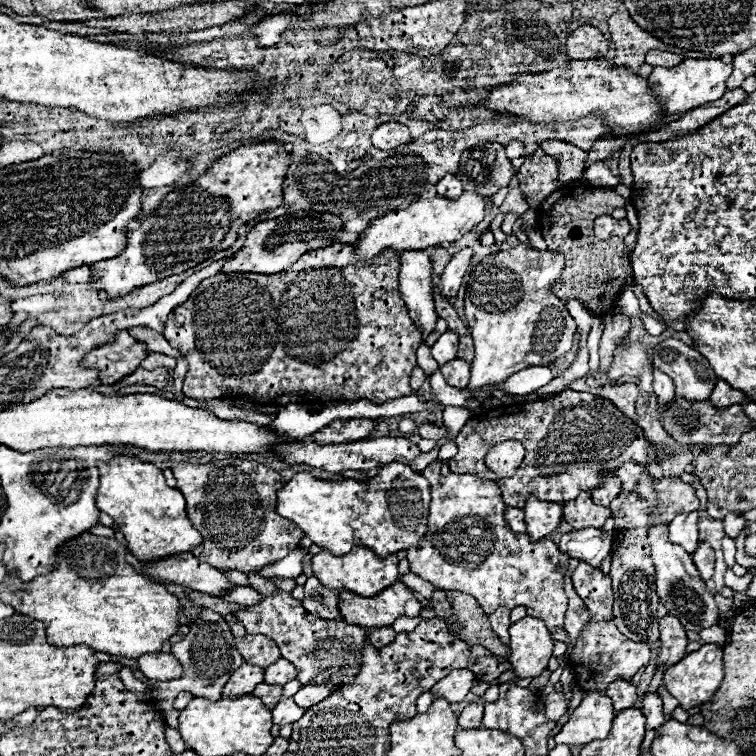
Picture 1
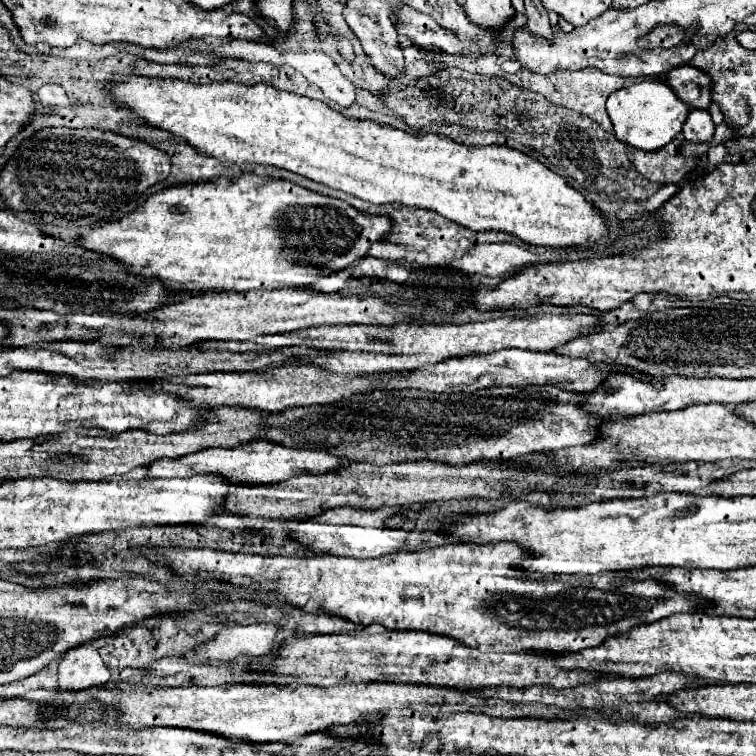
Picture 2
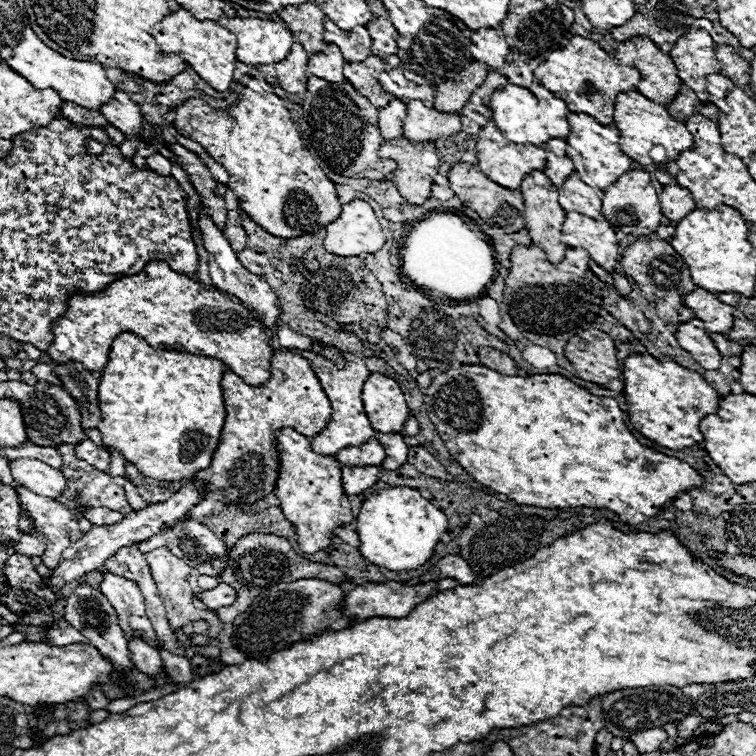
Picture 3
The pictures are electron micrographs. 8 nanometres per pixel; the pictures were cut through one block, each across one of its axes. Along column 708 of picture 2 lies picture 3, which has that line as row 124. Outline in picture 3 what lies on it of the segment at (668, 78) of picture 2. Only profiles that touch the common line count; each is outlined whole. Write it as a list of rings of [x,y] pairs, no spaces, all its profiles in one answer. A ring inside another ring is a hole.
[[[62,102],[60,106],[60,112],[68,118],[68,120],[74,120],[74,124],[82,124],[82,126],[100,126],[100,128],[106,128],[106,118],[98,112],[98,110],[88,110],[88,108],[82,108],[78,104],[70,104],[70,102]]]

